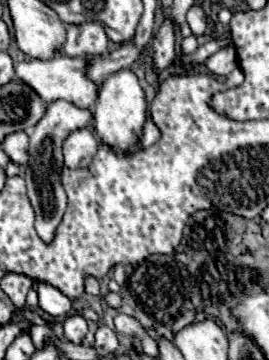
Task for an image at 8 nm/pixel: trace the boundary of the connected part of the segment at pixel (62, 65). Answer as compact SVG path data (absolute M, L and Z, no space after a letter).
M56 54L52 60L30 60L30 62L16 64L16 78L20 82L28 84L30 88L34 88L46 104L62 98L62 100L74 102L78 108L90 108L90 106L96 104L100 84L88 80L86 70L88 70L86 58L82 58L82 56L70 58L70 56L64 56L64 54Z

